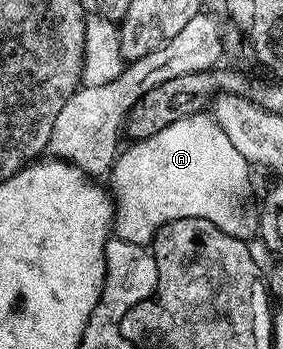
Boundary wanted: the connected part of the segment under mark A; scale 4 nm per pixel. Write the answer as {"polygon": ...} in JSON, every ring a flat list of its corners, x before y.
{"polygon":[[201,112,174,120,162,132,131,145,129,150,119,151,110,171,115,237,148,246,163,222,205,218,230,236,251,239,253,227,248,227,248,218,240,207,250,164,211,116]]}

